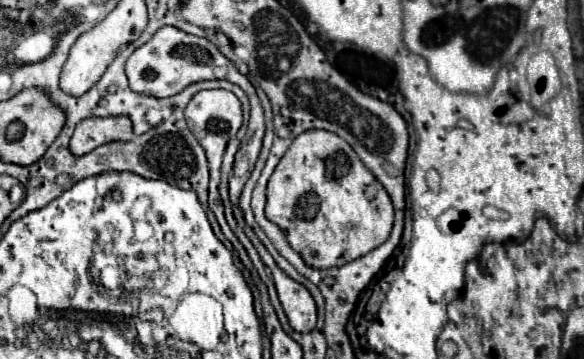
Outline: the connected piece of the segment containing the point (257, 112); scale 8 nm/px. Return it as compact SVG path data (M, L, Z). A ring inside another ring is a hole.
M166 25L160 27L154 37L144 43L142 47L138 47L130 59L126 61L126 75L130 81L130 87L136 93L144 93L144 95L154 95L154 97L170 97L176 95L180 91L184 91L190 83L196 81L204 81L204 79L226 79L236 83L250 99L250 125L248 129L266 129L266 121L264 121L264 109L260 105L260 99L256 95L254 85L248 81L246 75L242 75L236 65L224 57L220 53L220 49L202 37L196 35L188 35L184 31L180 31L178 27Z

